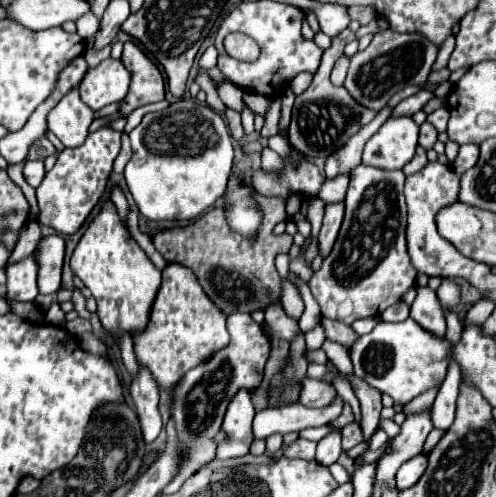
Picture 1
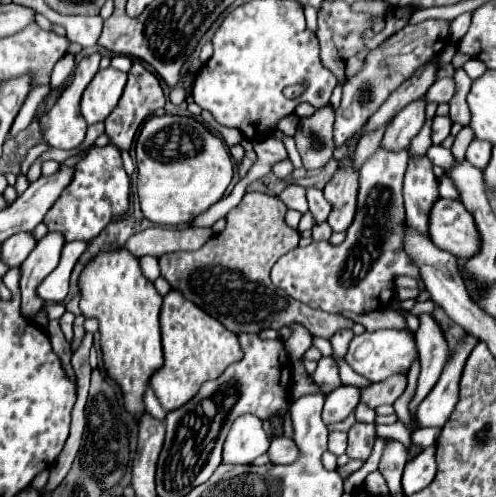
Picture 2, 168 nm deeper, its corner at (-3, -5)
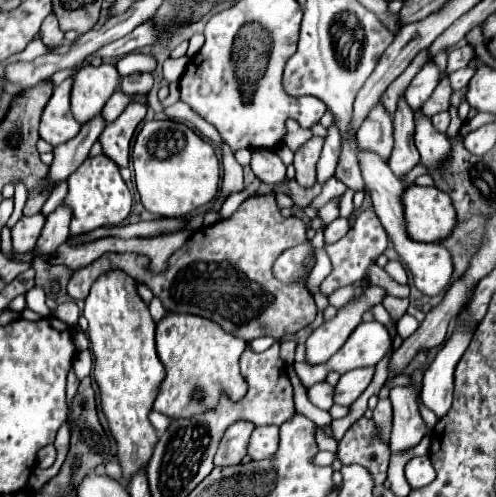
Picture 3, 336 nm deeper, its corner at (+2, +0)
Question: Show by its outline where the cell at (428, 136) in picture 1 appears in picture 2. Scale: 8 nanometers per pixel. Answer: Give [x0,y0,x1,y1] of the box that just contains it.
[432,117,452,145]

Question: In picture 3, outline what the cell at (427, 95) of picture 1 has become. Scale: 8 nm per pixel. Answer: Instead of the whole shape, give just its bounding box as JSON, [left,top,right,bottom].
[447,68,475,92]

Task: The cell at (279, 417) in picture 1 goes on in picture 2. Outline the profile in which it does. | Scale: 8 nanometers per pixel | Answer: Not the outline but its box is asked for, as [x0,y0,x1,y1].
[324,385,360,423]

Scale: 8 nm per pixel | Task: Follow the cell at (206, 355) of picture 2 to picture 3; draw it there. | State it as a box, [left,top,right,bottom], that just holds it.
[153,314,247,418]

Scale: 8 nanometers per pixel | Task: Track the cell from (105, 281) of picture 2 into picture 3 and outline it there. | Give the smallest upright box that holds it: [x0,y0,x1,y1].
[83,270,165,480]

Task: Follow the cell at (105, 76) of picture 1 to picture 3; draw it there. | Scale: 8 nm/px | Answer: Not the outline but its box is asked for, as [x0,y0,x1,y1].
[71,64,121,124]

